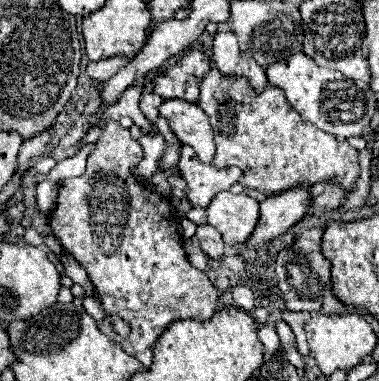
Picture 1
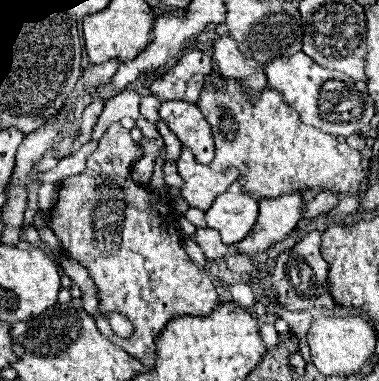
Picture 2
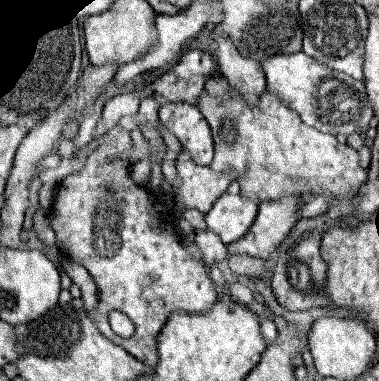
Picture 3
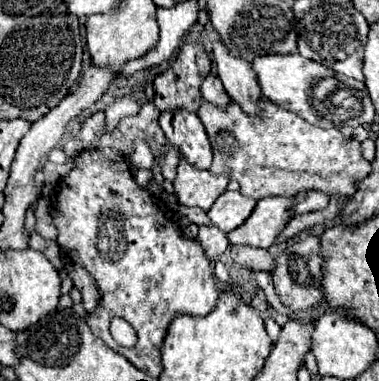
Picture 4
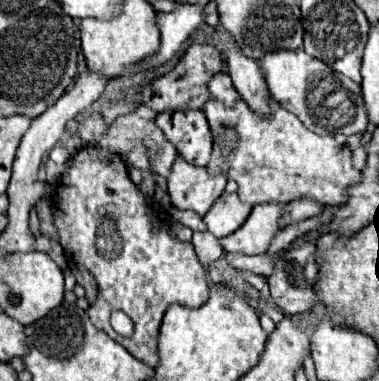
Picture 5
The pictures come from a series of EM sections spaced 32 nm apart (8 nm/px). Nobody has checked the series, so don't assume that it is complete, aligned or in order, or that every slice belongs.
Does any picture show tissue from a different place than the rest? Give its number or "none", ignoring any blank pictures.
none

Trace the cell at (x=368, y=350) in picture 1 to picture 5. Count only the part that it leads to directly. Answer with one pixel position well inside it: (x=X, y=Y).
(x=343, y=357)

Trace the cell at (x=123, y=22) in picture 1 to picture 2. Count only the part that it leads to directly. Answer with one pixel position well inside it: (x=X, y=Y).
(x=122, y=32)

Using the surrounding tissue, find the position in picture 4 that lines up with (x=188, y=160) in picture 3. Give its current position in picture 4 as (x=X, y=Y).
(x=189, y=165)

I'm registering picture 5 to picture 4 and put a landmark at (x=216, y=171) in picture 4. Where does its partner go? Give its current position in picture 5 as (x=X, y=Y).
(x=214, y=168)

